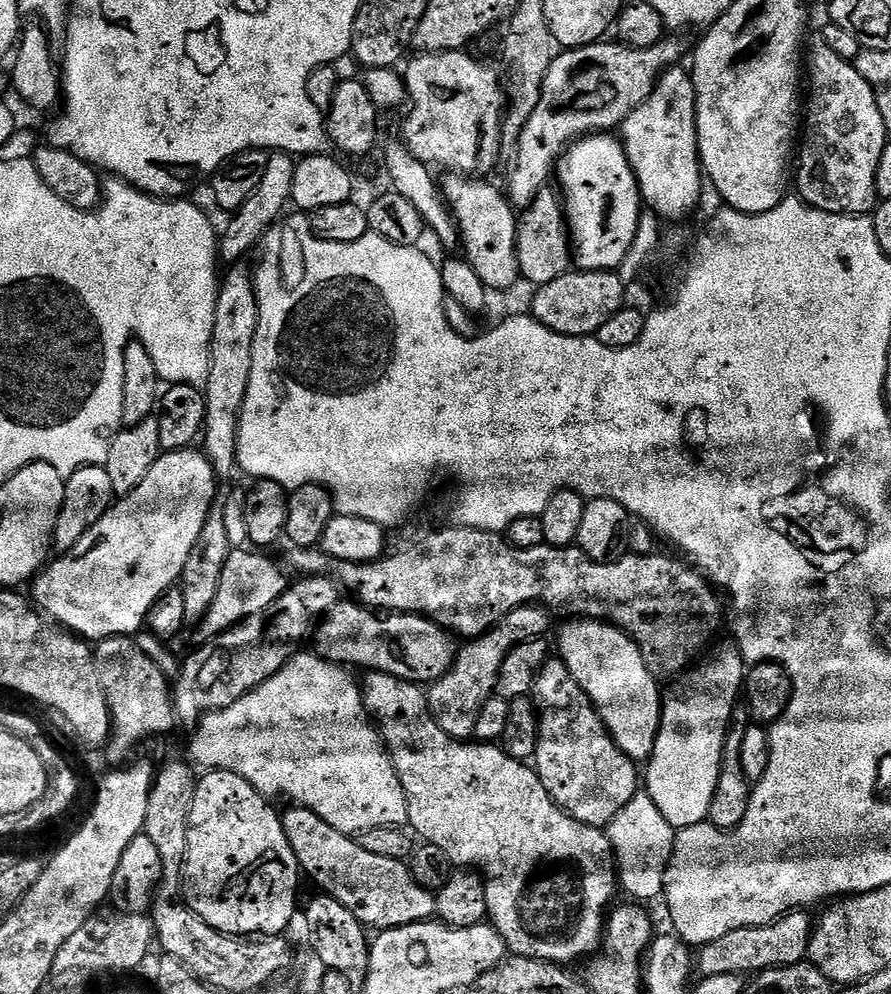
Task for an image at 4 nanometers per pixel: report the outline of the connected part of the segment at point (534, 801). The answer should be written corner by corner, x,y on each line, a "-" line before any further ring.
369,671
365,676
368,677
362,680
364,708
374,721
380,738
386,745
388,755
392,757
392,765
398,774
398,782
402,782
402,790
406,794
408,803
408,824
411,831
417,837
420,835
419,839
423,843
438,846
438,850
442,850
446,854
446,858
452,860
453,865
464,870
475,870
483,876
486,906
488,907
487,919
503,938
505,949
513,956
545,960
561,966
572,966
575,960
580,960
583,956
591,957
601,947
606,917
617,899
617,897
615,898
616,892
618,893
616,857
612,855
612,843
608,840
607,831
578,822
569,812
561,810
552,801
552,796
546,790
546,786
542,786
540,775
537,774
535,767
529,766
523,760
510,759
503,747
496,744
465,742
450,738
450,734
446,734
446,730
442,730
442,726
438,726
438,722
434,722
434,718
428,713
428,698
421,685
412,684
402,678
394,678
385,672

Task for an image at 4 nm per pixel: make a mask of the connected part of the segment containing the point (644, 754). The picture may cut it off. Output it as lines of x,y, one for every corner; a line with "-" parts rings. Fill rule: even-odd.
572,618
567,622
569,624
562,625
556,636
559,659
588,695
617,746
631,760
646,762
652,757
660,729
661,685
650,674
638,646
627,632
587,618

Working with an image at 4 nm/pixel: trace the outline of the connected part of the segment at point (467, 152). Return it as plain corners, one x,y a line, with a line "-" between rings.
464,50
459,52
426,52
423,54
416,54
413,55
414,58
412,61
410,61
411,59
407,61
407,64
409,63
408,69
403,69
402,72
406,100
409,105
412,103
412,109
404,116
404,135
402,135
402,141
414,158
436,170
437,168
445,168
443,171
448,174
488,174
484,172
494,171
496,163
499,162
500,156
502,157
502,149
500,146
500,124
504,121
506,88
502,83
501,73
497,71
497,69
495,72
486,61
476,61
474,57
467,56
468,54
469,53

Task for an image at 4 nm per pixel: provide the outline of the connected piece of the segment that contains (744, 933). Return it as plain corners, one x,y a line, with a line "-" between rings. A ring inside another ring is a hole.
797,910
781,916
773,924
730,930
730,934
718,938
718,942
710,942
699,949
694,960
699,975
738,974
747,977
749,974
764,972
767,968
805,963
814,927
813,917
808,915
807,911

